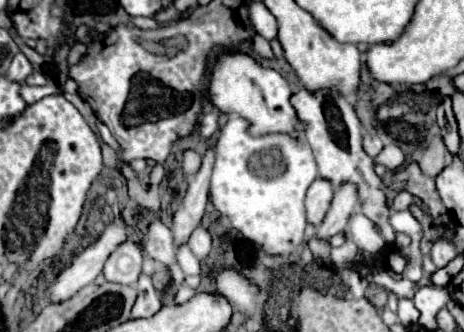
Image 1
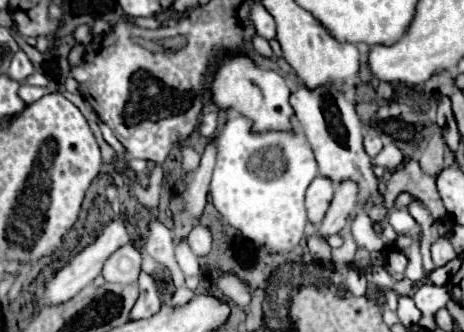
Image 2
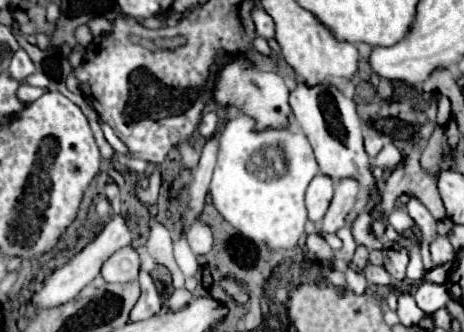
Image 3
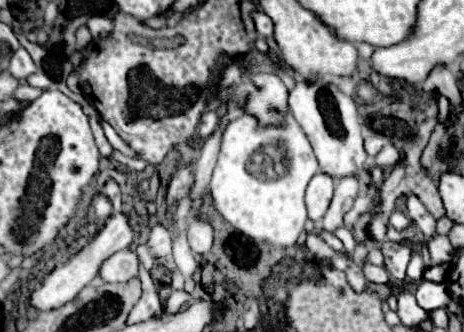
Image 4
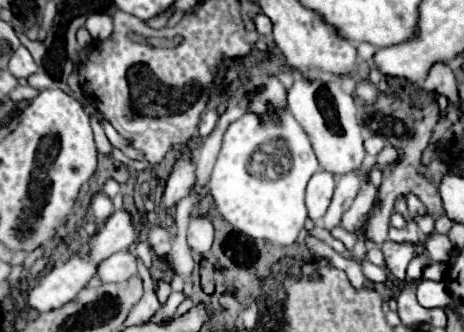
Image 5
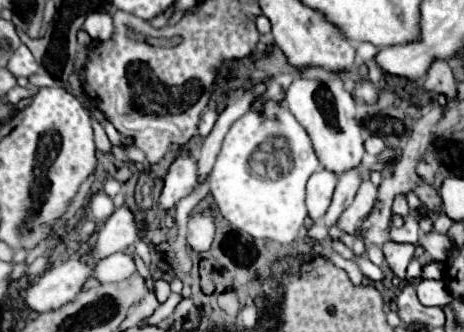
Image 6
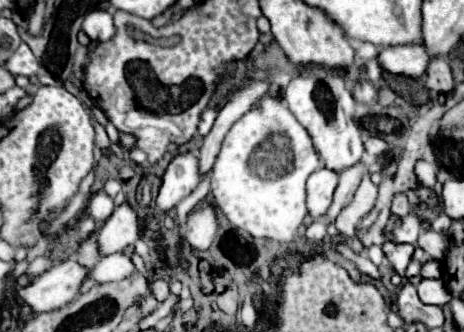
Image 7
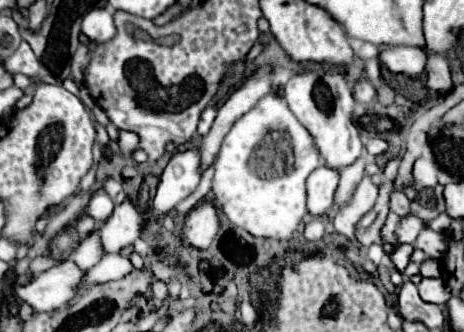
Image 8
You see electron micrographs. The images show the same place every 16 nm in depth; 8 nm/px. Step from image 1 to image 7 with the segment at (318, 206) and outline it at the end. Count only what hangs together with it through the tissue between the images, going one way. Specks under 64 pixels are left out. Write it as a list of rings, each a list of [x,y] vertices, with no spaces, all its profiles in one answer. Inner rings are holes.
[[[318,168],[306,183],[306,206],[312,218],[322,218],[332,204],[332,196],[338,184],[338,172],[330,168]]]

